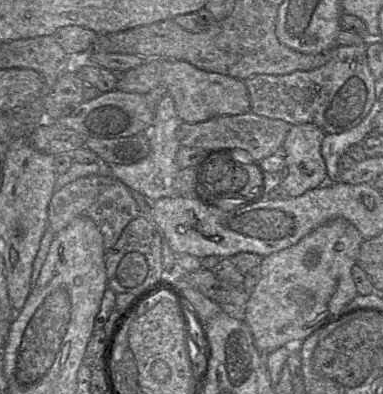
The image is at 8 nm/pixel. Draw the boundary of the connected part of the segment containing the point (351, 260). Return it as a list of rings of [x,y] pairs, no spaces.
[[[343,218],[332,219],[296,244],[263,257],[260,278],[243,310],[256,348],[269,354],[280,347],[297,347],[356,297],[352,267],[357,264],[363,237]]]

